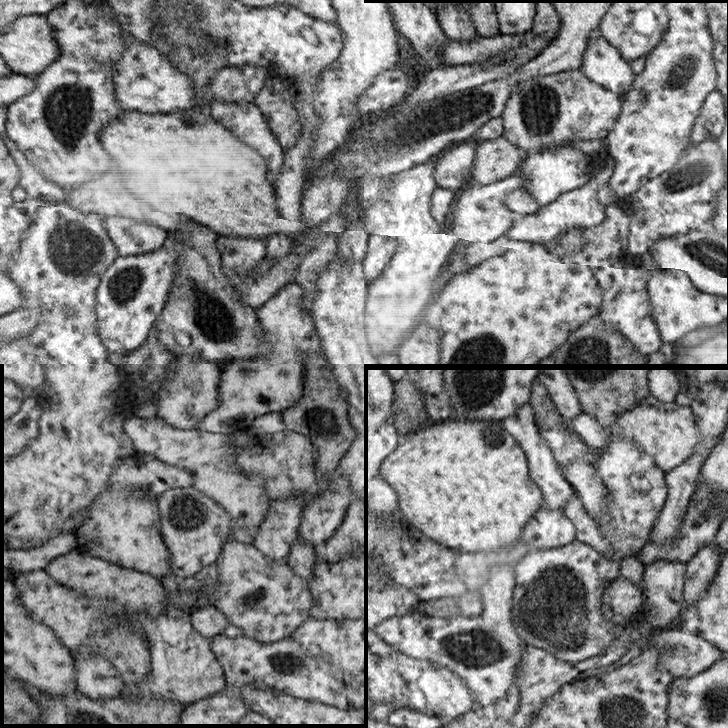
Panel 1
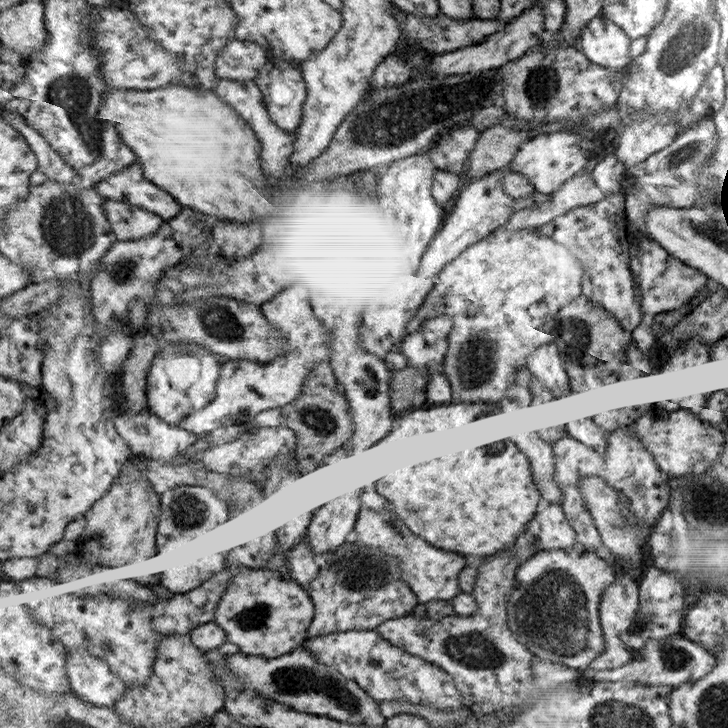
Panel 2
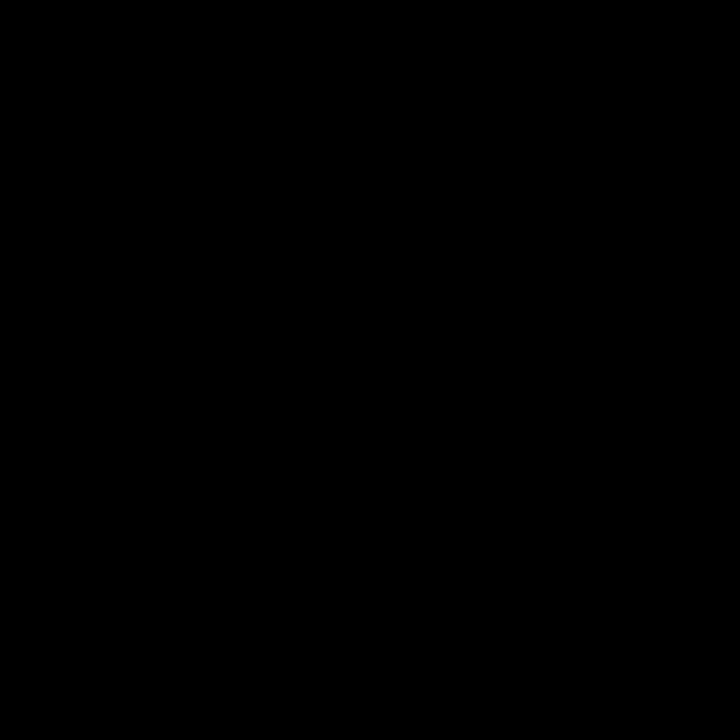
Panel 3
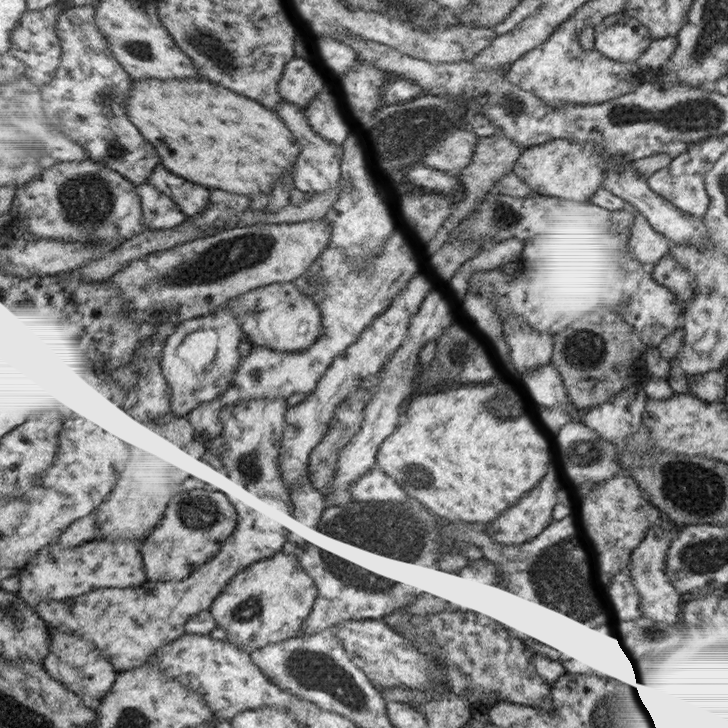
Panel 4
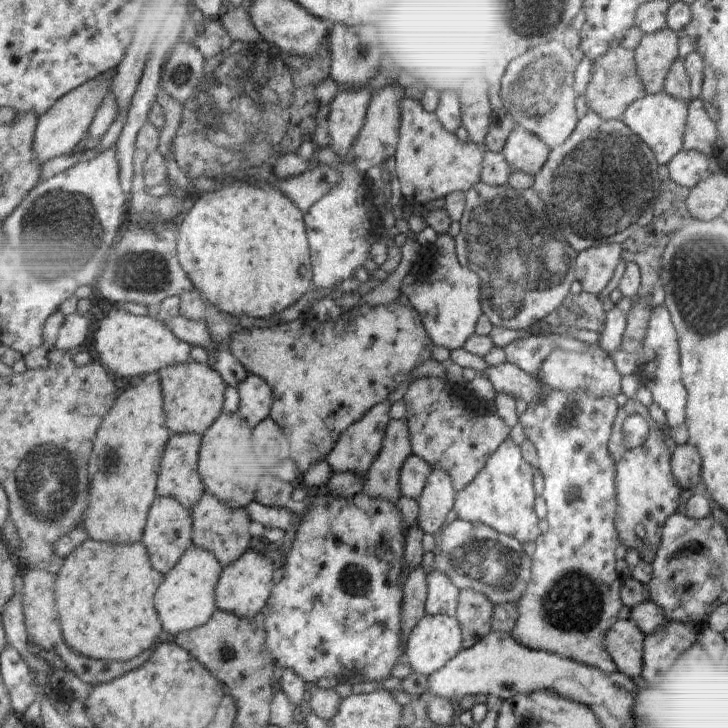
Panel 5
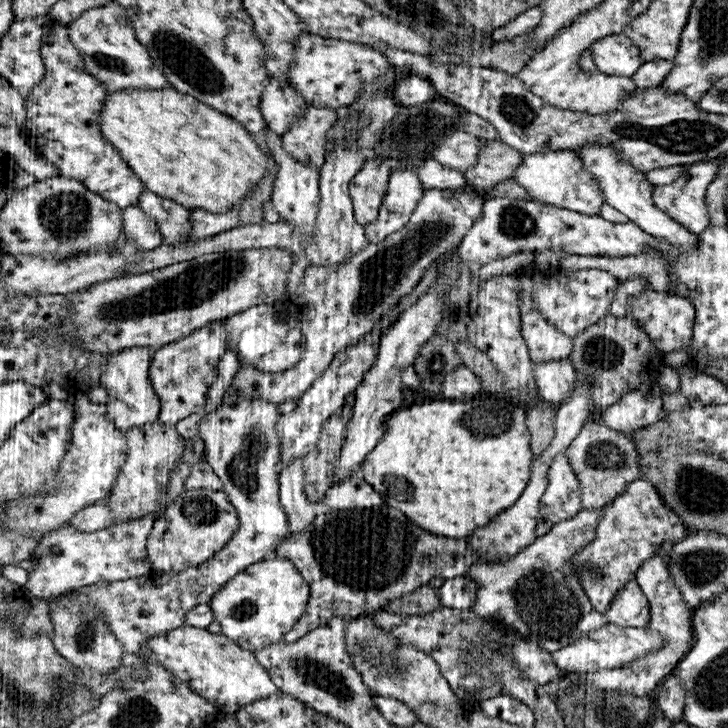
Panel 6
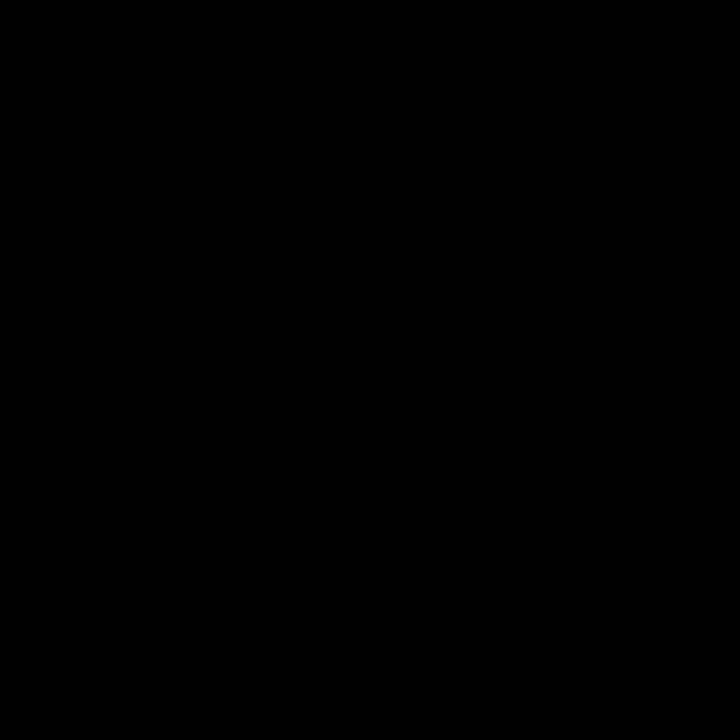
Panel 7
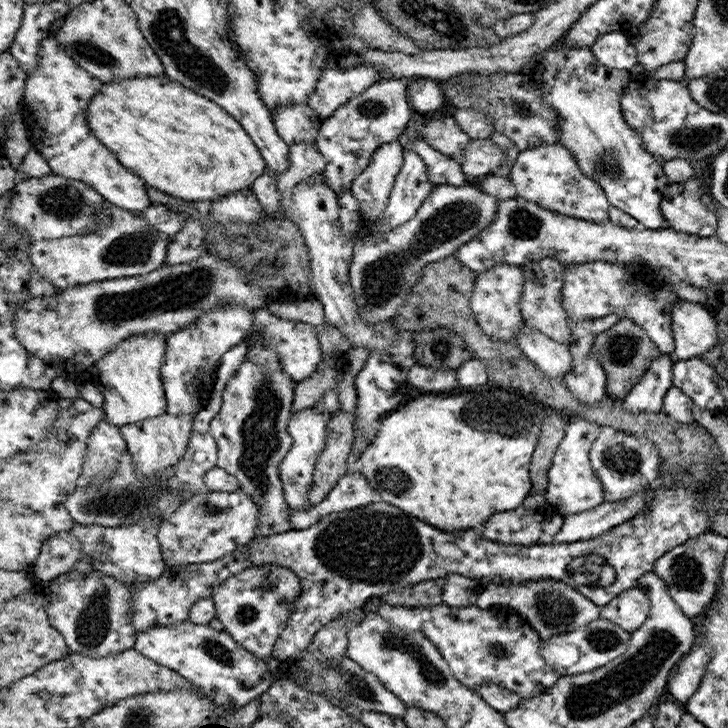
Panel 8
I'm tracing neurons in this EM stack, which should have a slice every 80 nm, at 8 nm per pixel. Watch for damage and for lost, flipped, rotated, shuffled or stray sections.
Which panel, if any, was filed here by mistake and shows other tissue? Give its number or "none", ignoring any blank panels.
5

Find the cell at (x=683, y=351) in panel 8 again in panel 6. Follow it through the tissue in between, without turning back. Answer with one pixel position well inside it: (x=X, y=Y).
(x=670, y=320)

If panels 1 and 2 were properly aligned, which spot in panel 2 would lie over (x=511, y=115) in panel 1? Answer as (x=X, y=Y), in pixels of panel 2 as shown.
(x=512, y=100)

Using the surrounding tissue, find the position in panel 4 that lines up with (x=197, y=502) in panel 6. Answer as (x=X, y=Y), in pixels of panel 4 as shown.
(x=202, y=503)

